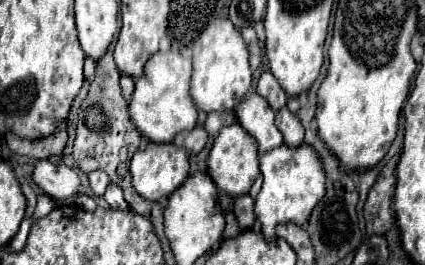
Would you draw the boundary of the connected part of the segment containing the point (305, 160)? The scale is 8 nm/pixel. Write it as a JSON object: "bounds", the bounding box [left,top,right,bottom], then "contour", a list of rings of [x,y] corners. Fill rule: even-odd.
{"bounds":[256,144,326,240],"contour":[[[302,144],[300,150],[280,146],[278,150],[260,156],[260,170],[264,174],[264,184],[256,198],[256,216],[262,224],[262,234],[266,240],[276,240],[276,226],[280,224],[292,222],[306,226],[312,210],[326,194],[326,174],[314,150],[310,150],[306,144]]]}

